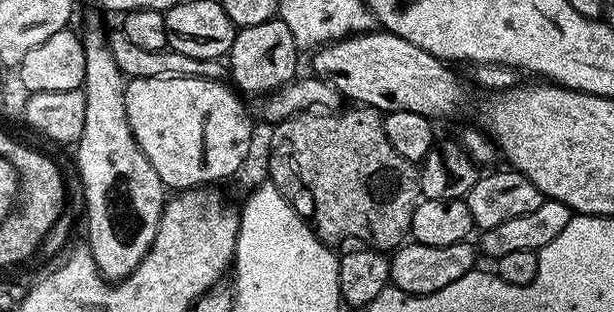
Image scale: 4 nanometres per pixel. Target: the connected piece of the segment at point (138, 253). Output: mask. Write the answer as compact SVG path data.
M91 31L82 36L85 49L85 77L81 88L85 97L85 129L73 147L73 158L79 167L80 179L84 183L84 201L86 203L85 223L87 221L86 250L90 251L93 261L103 278L118 281L129 277L142 258L149 253L154 239L159 234L159 222L165 204L165 188L157 169L145 157L131 132L129 117L125 109L128 80L111 52L111 44L106 34Z

